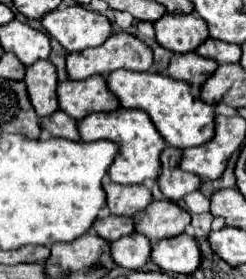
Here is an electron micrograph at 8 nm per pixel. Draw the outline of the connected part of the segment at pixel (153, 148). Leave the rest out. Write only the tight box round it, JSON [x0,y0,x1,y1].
[78,110,166,185]

